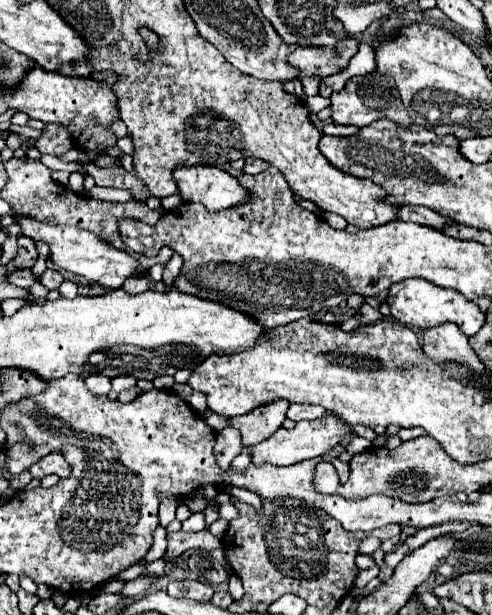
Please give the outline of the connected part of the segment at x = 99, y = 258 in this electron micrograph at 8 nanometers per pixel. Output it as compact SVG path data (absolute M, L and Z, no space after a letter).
M19 217L17 223L21 225L21 235L49 245L49 261L59 271L69 271L69 273L87 277L109 289L121 288L127 277L131 277L139 271L137 259L129 257L125 251L113 249L109 243L103 243L99 237L95 237L93 233L89 233L85 229L73 227L73 225L49 225L49 223L41 223L33 217Z

